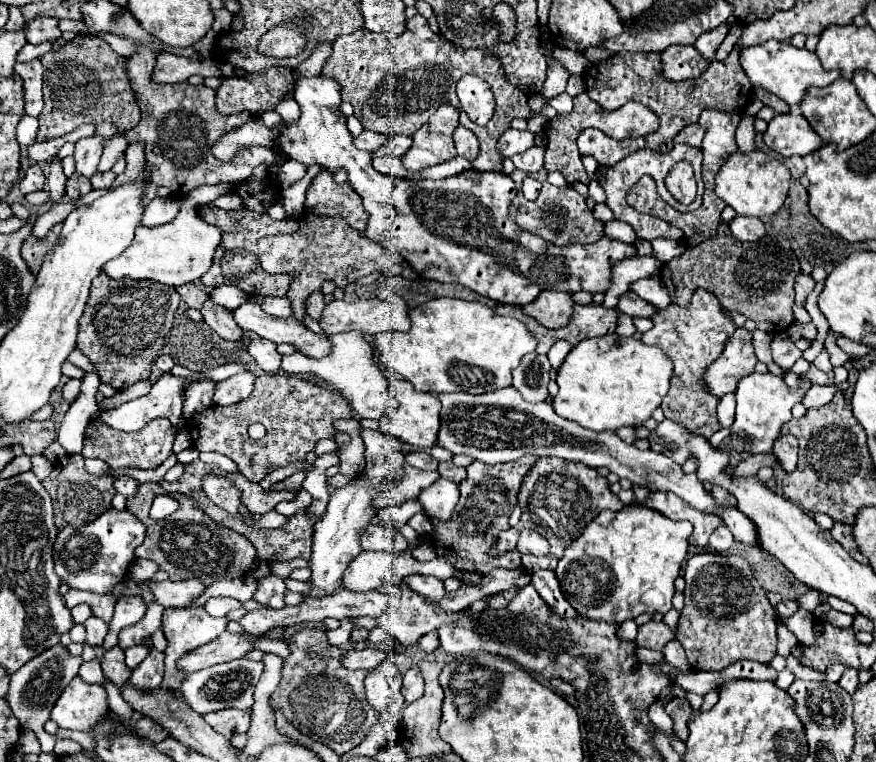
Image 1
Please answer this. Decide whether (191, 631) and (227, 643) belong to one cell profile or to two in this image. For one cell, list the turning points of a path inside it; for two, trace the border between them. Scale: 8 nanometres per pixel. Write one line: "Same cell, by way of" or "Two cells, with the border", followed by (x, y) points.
Two cells, with the border (187, 674), (178, 666), (178, 660), (183, 655), (188, 654), (188, 652), (213, 642), (216, 638), (220, 637), (220, 634), (227, 631)

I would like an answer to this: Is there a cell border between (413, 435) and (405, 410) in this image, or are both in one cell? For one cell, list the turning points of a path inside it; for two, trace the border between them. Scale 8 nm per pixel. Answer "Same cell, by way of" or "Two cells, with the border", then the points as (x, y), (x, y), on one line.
Same cell, by way of (401, 422)

